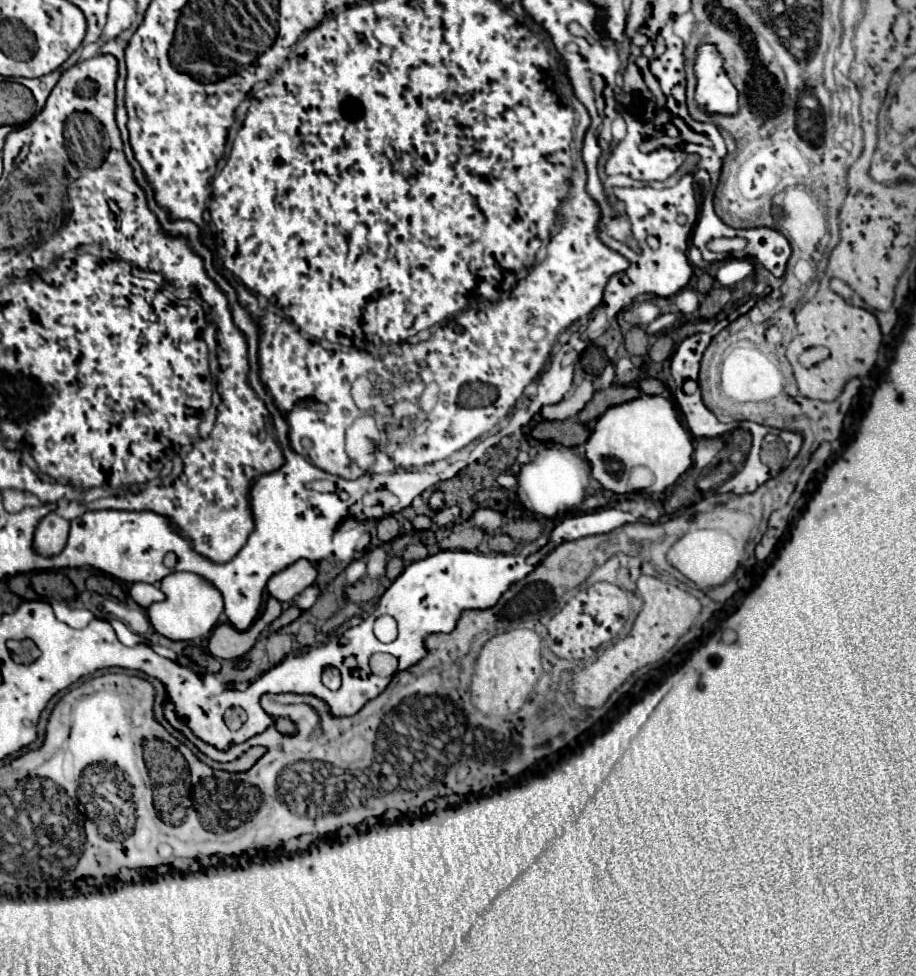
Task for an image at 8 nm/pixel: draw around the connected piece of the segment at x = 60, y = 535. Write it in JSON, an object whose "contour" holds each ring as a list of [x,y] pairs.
{"contour":[[[50,512],[48,516],[44,516],[34,532],[34,540],[32,540],[34,552],[46,558],[60,554],[68,540],[68,528],[70,522],[60,518],[58,514]]]}

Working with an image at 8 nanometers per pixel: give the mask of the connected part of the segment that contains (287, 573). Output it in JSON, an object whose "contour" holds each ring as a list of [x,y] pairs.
{"contour":[[[298,560],[268,580],[268,592],[280,602],[290,602],[304,588],[312,586],[314,580],[316,580],[314,566],[308,560]]]}

